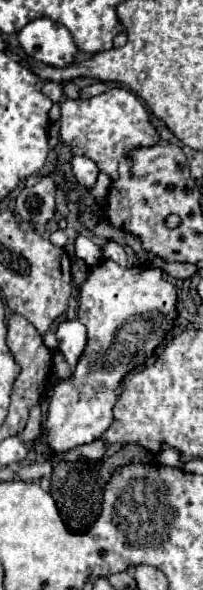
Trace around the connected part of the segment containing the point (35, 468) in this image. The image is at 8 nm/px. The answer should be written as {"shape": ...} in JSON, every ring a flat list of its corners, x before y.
{"shape":[[46,460,44,464,28,464,28,466,22,466,16,470,18,478,24,480,24,482,30,482,30,480,36,480,36,478,42,478,42,476,50,476,52,472,52,462]]}

